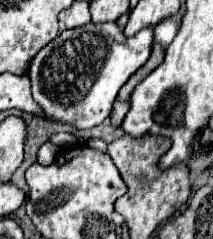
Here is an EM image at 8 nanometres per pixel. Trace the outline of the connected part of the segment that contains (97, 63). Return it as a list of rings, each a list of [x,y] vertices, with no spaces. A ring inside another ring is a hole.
[[[115,21],[89,23],[89,25],[83,25],[77,29],[65,29],[49,45],[45,45],[31,63],[31,69],[27,75],[31,79],[33,99],[57,123],[67,123],[77,129],[91,129],[109,117],[119,89],[127,83],[127,79],[139,67],[145,65],[145,61],[151,55],[151,45],[153,45],[153,27],[141,29],[133,37],[125,37],[123,29]]]

